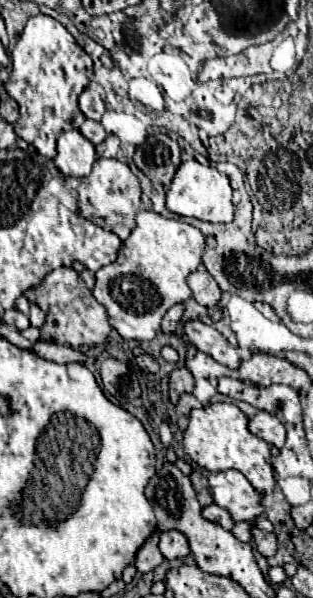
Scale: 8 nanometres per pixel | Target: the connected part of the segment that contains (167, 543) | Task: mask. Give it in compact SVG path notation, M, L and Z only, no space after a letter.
M169 530L169 532L161 532L161 540L159 540L159 550L167 560L173 558L185 558L189 554L189 542L187 538L177 532L177 530Z

